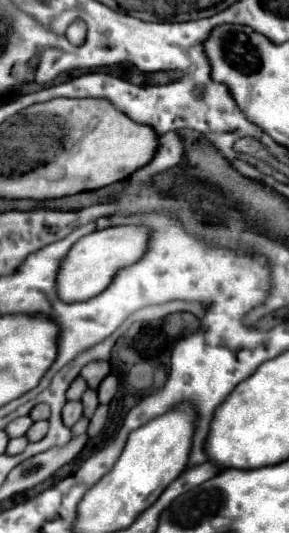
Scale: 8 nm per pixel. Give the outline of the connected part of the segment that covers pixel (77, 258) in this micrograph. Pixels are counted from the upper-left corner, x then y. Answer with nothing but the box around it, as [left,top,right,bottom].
[58,225,150,303]

